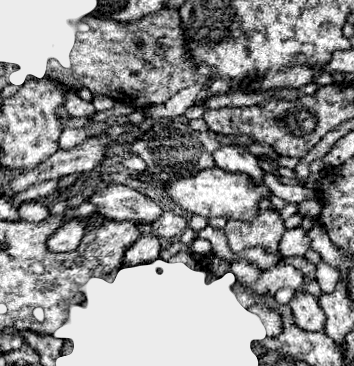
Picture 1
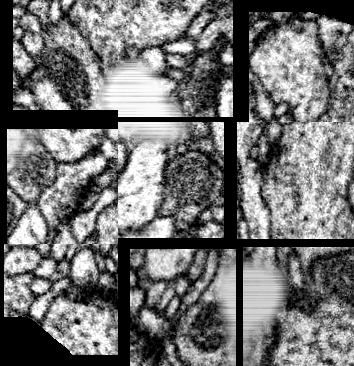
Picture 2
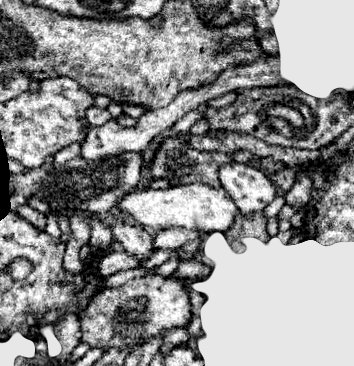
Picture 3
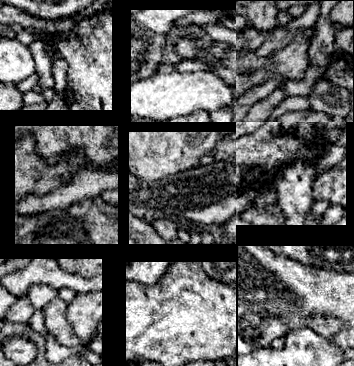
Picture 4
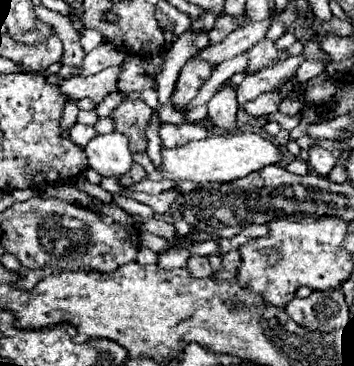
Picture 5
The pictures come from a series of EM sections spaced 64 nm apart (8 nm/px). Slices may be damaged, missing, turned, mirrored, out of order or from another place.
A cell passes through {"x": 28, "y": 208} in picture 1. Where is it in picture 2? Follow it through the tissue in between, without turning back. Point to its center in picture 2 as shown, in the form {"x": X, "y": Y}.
{"x": 184, "y": 46}

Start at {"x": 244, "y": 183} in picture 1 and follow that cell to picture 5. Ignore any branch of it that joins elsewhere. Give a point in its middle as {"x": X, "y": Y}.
{"x": 220, "y": 158}

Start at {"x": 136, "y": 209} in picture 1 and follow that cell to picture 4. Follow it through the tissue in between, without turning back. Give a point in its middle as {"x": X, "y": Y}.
{"x": 261, "y": 12}

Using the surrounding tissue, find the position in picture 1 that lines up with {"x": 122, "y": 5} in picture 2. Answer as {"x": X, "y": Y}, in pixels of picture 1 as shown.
{"x": 13, "y": 276}

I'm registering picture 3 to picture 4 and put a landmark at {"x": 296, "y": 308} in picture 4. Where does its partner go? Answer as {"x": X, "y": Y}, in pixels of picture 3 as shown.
{"x": 55, "y": 60}

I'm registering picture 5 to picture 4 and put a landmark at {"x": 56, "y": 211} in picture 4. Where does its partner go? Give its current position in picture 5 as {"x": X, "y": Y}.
{"x": 61, "y": 260}

